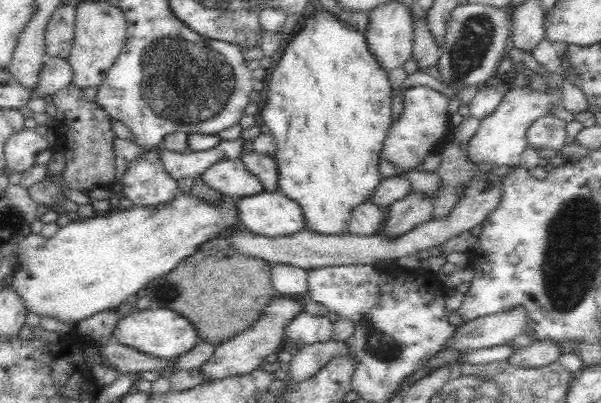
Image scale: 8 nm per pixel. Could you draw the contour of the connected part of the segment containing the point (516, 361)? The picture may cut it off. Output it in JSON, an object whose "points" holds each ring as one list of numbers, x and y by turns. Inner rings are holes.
{"points":[[533,339,527,347,518,348,507,361,516,367,542,367,557,362,562,354,563,350,554,339]]}

